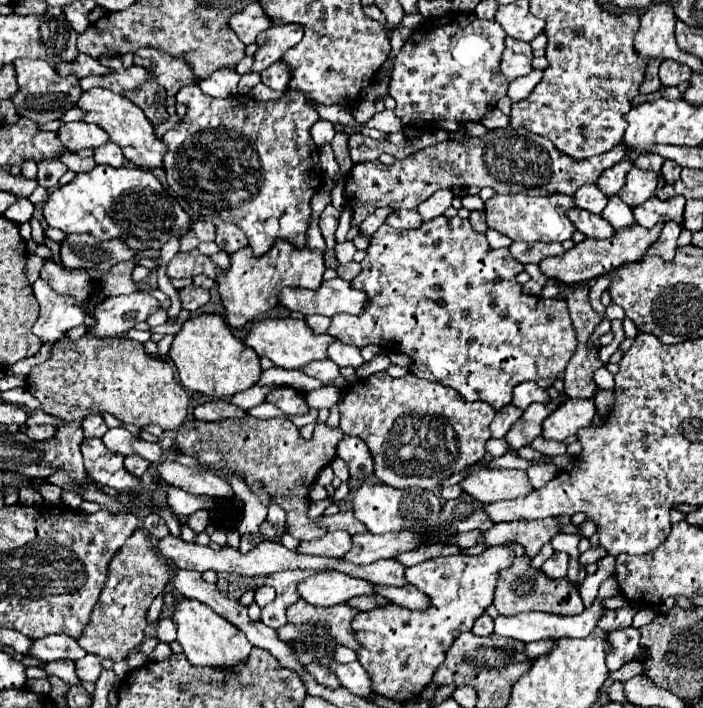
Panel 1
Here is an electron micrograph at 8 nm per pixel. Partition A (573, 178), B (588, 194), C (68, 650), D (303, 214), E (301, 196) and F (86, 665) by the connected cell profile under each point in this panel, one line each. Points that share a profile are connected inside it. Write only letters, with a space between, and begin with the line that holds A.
A
B
C
D E
F

